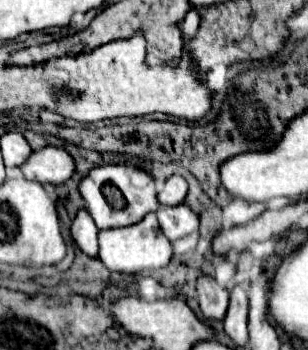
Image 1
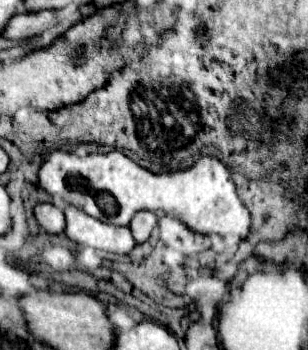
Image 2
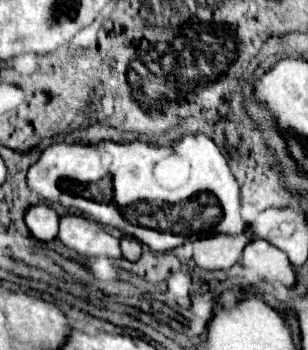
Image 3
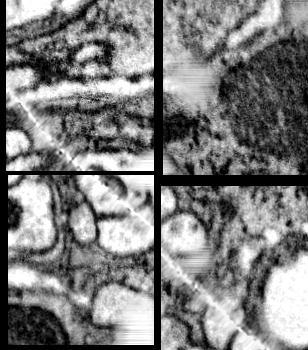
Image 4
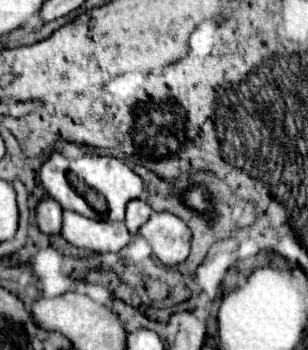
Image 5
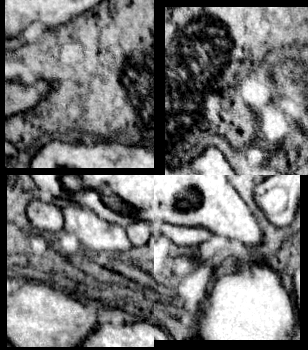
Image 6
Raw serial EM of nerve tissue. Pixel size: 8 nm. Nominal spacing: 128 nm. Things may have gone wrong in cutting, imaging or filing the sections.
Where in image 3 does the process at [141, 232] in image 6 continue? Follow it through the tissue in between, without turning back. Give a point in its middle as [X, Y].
[132, 251]

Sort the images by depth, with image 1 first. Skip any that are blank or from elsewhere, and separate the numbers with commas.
1, 4, 5, 2, 6, 3

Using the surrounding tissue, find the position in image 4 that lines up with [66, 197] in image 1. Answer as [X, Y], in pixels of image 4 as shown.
[75, 190]

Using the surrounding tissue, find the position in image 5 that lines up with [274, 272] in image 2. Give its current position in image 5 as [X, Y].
[257, 280]

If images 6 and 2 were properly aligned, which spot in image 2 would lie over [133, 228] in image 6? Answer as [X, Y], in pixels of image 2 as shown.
[127, 231]

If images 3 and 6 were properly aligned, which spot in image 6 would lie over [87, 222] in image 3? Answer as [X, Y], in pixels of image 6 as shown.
[84, 216]

